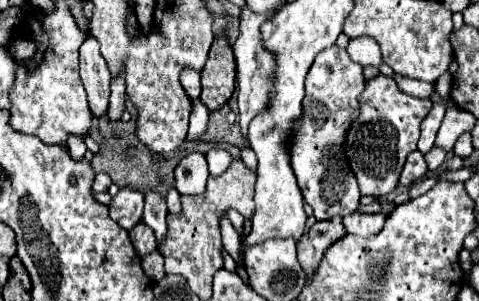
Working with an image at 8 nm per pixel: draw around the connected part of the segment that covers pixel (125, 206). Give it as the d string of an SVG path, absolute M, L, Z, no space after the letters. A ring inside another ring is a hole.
M122 187L110 203L110 217L124 229L132 229L142 219L144 195L136 189Z

